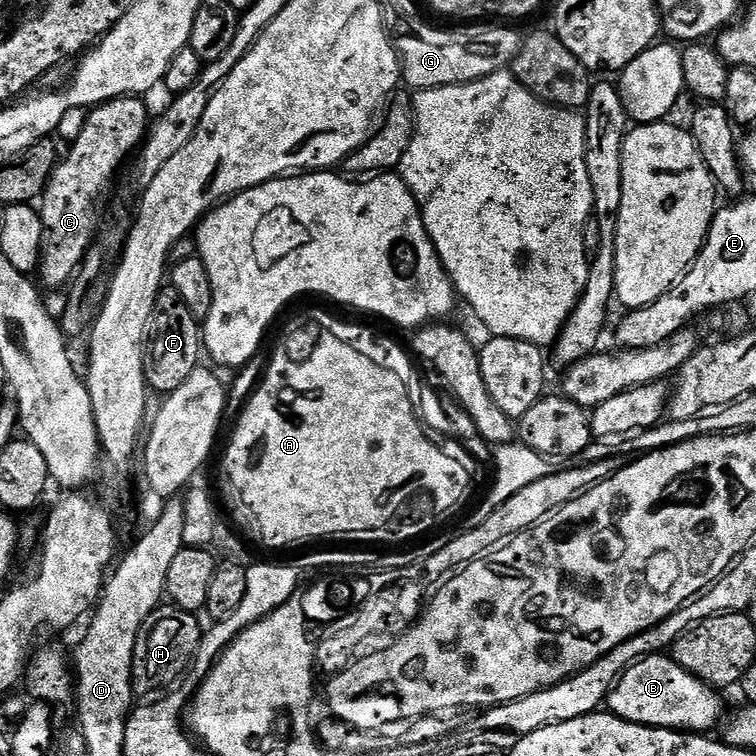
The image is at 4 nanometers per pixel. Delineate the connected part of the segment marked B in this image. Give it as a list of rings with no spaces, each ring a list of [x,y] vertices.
[[[653,654],[650,656],[643,657],[636,661],[635,664],[631,664],[629,668],[627,668],[622,675],[620,675],[619,680],[617,680],[616,685],[613,686],[611,692],[608,693],[608,698],[606,701],[607,711],[614,713],[618,718],[622,718],[626,722],[634,722],[635,724],[645,724],[646,726],[650,726],[651,728],[675,728],[677,730],[683,730],[689,734],[704,734],[709,730],[707,728],[715,729],[717,725],[721,723],[722,717],[725,715],[726,707],[724,708],[724,704],[720,701],[721,693],[717,691],[717,689],[703,684],[698,677],[694,674],[690,674],[686,669],[681,666],[678,661],[673,660],[671,655],[668,654]]]

